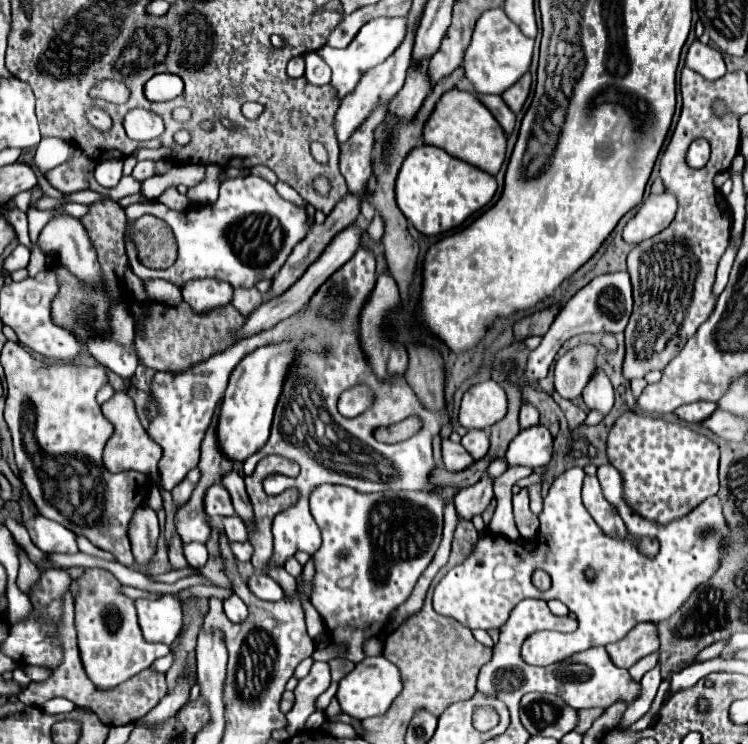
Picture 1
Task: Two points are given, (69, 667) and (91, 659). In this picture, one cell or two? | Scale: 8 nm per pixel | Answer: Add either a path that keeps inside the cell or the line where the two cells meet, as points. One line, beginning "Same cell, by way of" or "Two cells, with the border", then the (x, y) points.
Two cells, with the border (75, 608), (75, 629), (82, 666), (88, 678), (98, 688), (115, 688), (145, 669)

